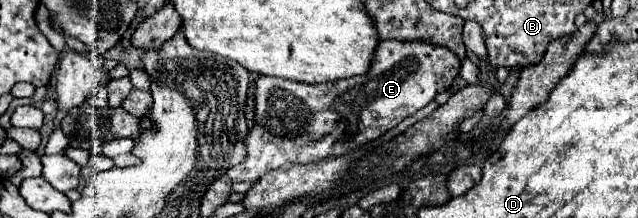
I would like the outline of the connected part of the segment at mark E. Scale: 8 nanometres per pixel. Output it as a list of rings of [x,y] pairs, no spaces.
[[[380,41],[368,73],[360,77],[348,77],[344,81],[328,81],[324,85],[300,85],[300,81],[284,81],[280,77],[258,77],[256,87],[256,117],[248,137],[244,139],[248,149],[248,159],[236,169],[228,169],[232,181],[258,181],[272,169],[284,163],[310,163],[328,155],[342,155],[356,145],[374,141],[386,131],[394,129],[400,121],[414,115],[418,109],[426,107],[440,91],[448,89],[458,75],[460,59],[452,55],[446,47],[430,45],[426,41]]]

